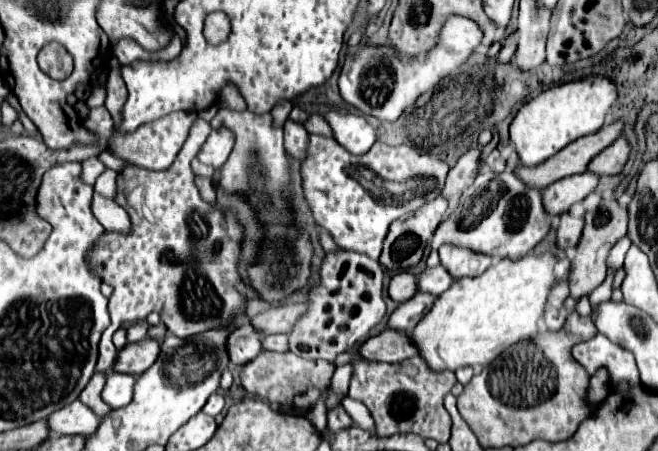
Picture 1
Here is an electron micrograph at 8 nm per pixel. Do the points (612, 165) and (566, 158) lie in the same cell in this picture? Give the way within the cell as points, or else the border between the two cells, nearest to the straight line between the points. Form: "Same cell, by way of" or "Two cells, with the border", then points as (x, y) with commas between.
Two cells, with the border (587, 171), (591, 159), (598, 156), (609, 145), (614, 144), (615, 139), (622, 136)

